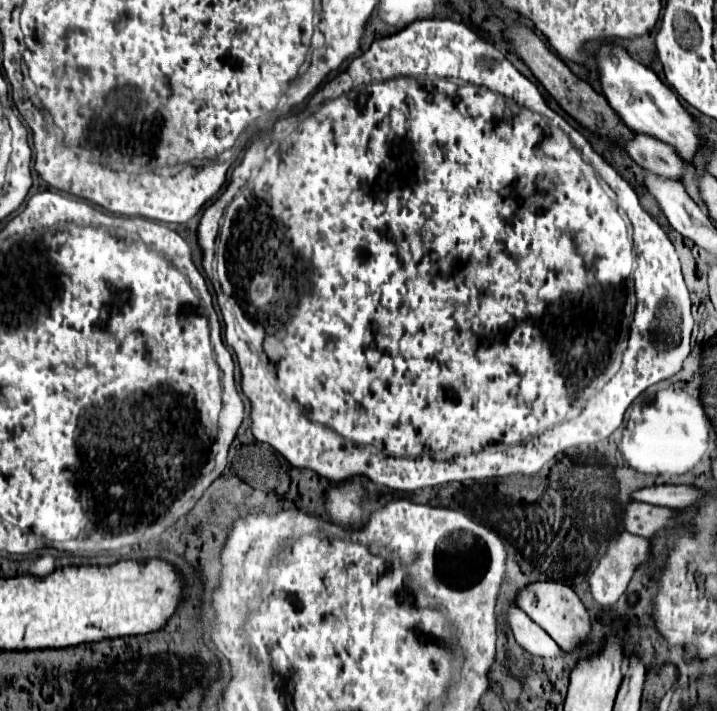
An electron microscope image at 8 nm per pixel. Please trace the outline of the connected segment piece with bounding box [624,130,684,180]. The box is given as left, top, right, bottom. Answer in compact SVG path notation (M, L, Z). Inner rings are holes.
M632 130L632 138L624 142L624 148L638 166L652 170L660 176L680 180L684 172L676 150L666 142L658 142L658 138L650 138L648 134Z

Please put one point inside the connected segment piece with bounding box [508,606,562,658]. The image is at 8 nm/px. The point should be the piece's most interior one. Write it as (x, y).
(528, 634)

